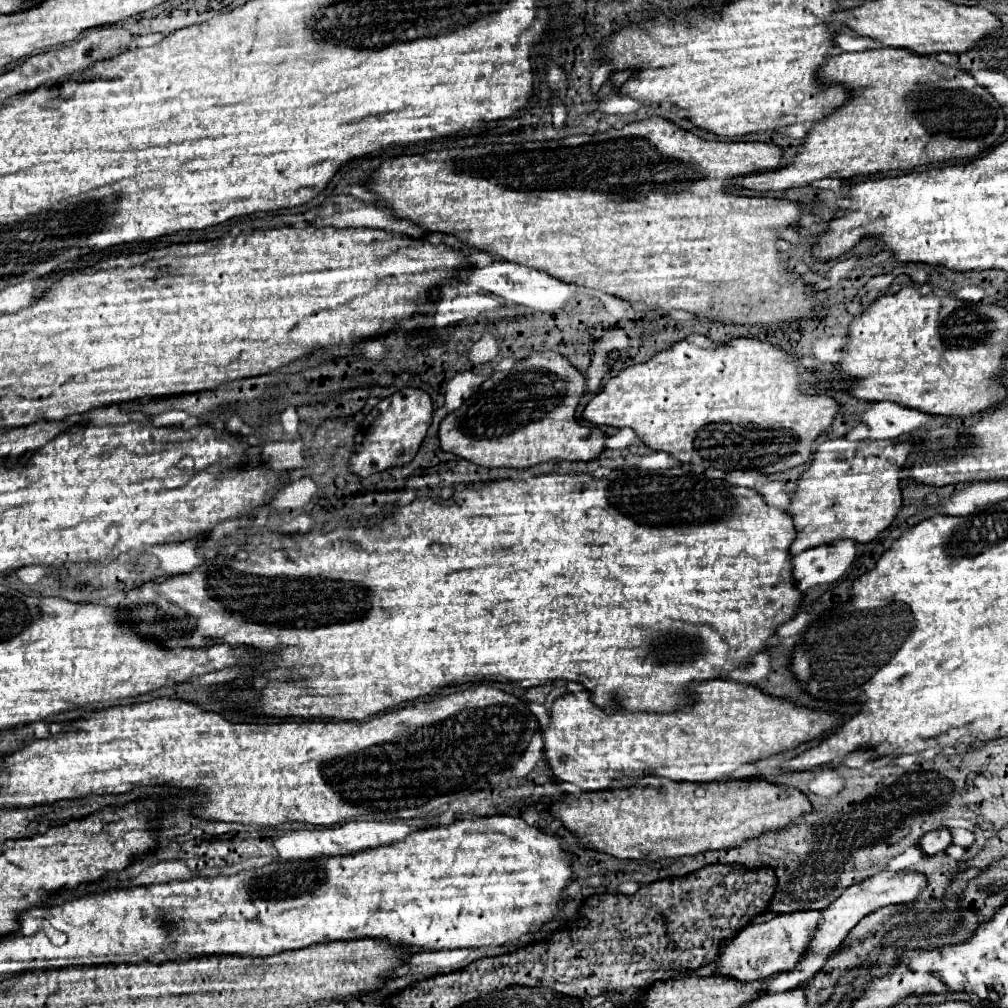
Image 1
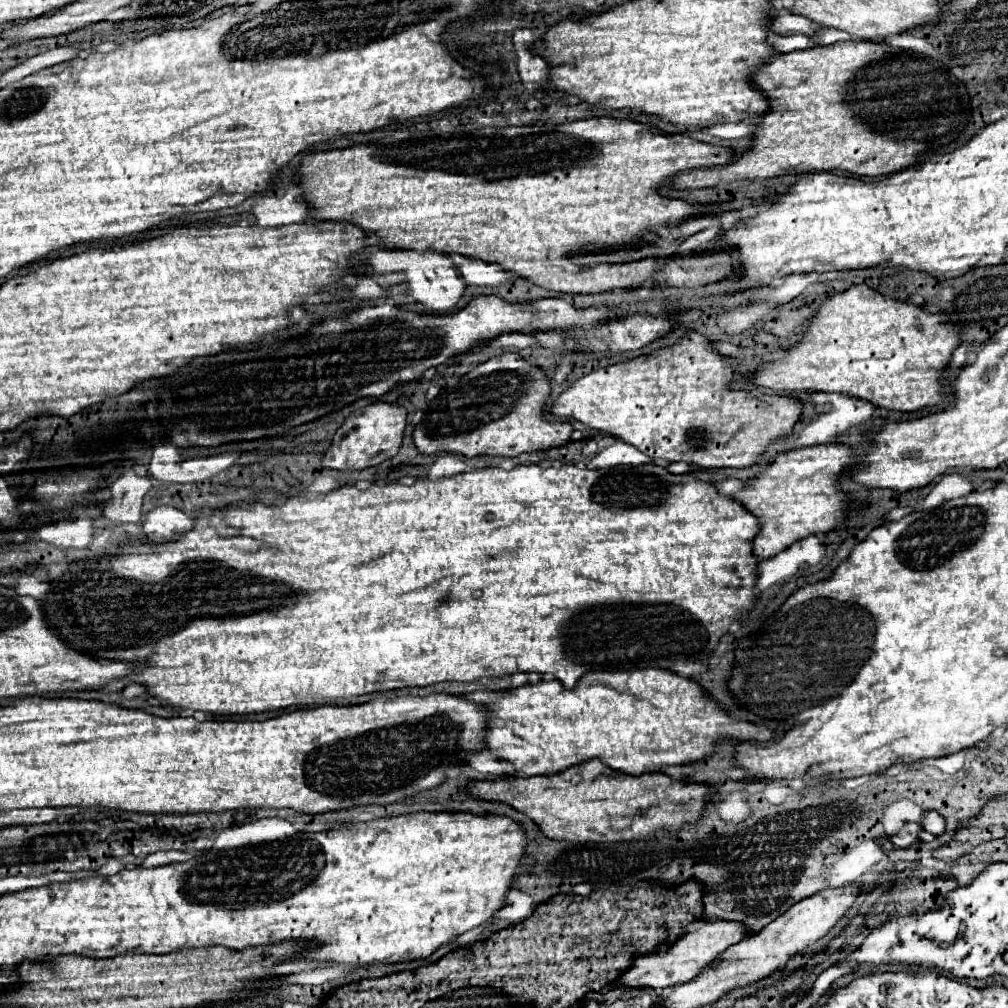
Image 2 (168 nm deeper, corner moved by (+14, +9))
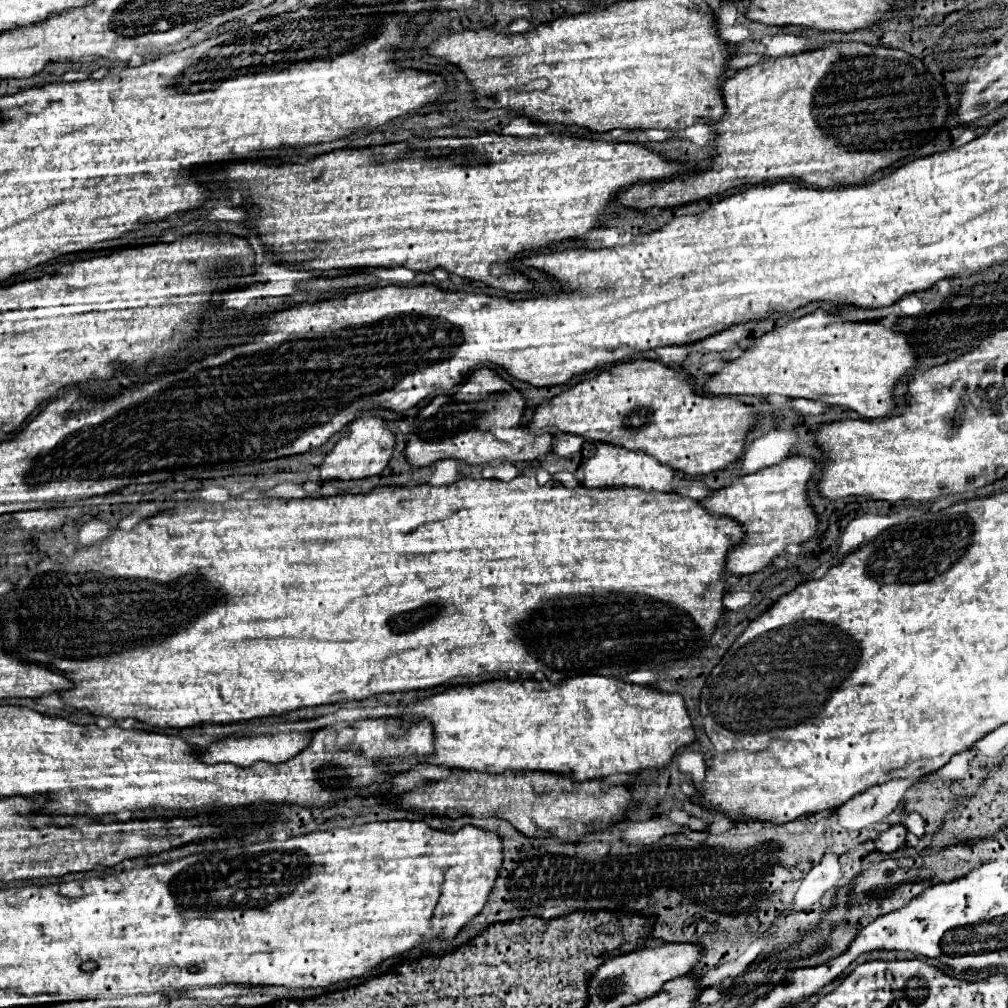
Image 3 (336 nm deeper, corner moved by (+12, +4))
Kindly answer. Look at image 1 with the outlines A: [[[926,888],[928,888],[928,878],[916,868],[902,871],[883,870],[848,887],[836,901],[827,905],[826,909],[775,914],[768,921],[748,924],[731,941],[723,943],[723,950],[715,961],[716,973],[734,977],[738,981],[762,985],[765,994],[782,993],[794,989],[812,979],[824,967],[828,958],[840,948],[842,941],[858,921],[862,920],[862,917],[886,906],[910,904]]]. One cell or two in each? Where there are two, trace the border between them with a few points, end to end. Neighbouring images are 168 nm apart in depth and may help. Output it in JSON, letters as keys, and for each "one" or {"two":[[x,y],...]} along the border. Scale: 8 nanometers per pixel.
{"A":{"two":[[821,910],[820,922],[812,933],[802,960],[795,967],[781,971],[762,985]]}}

